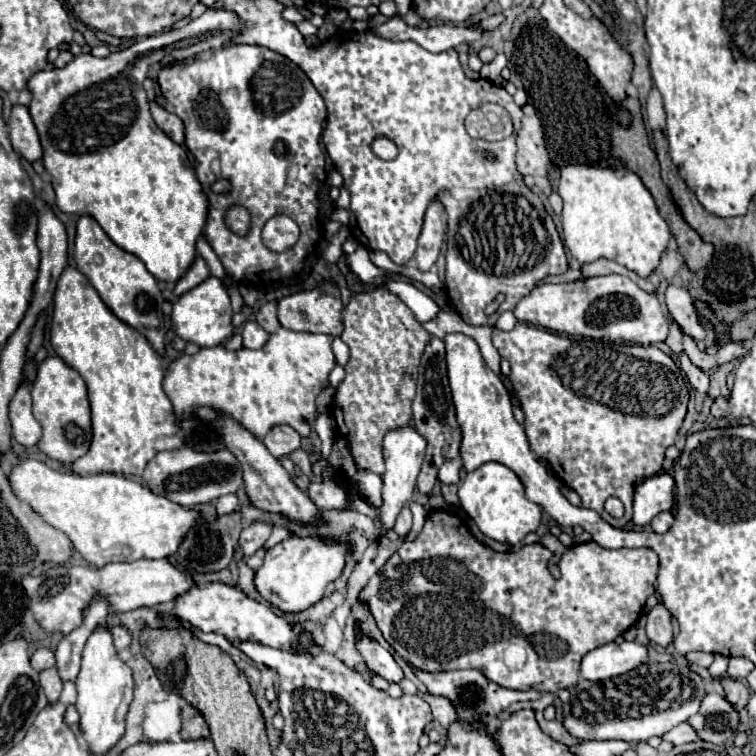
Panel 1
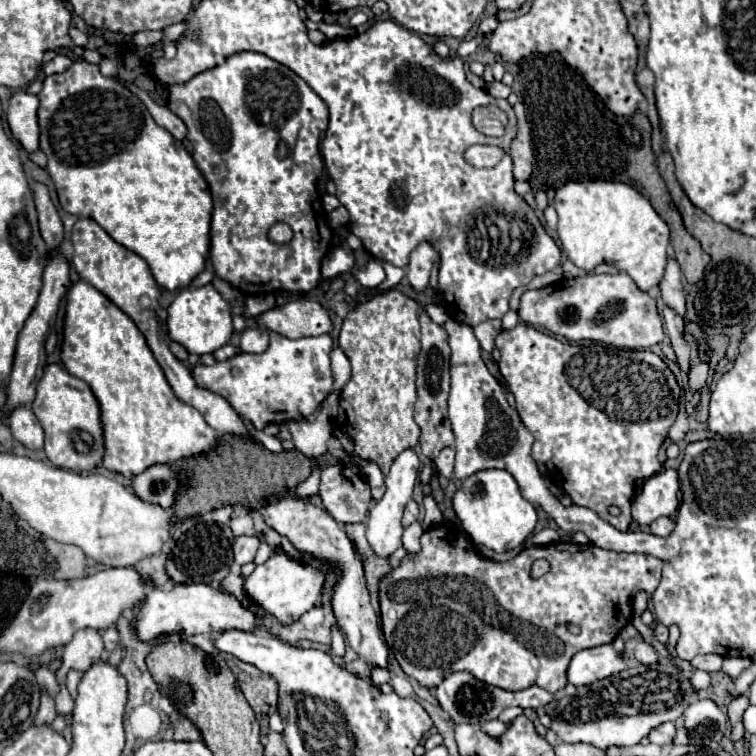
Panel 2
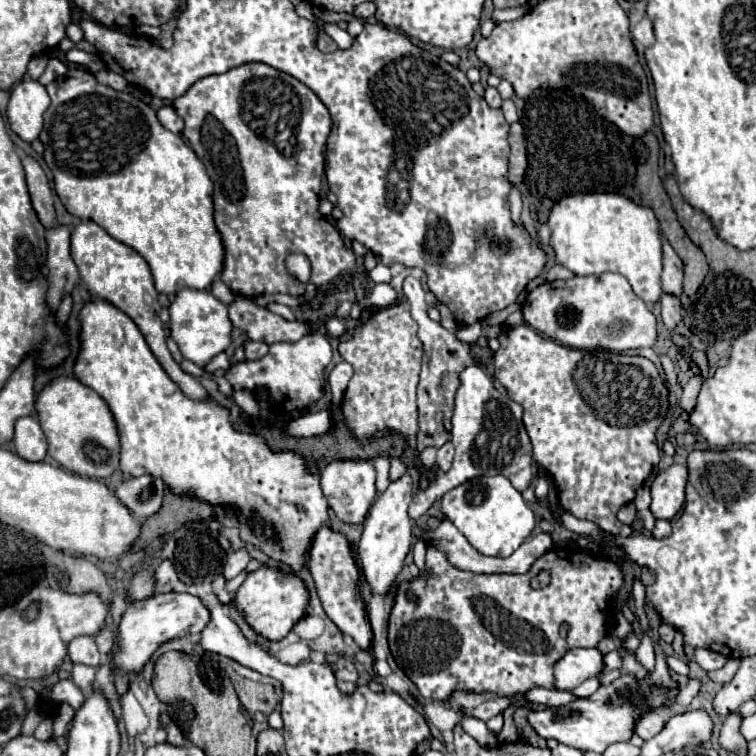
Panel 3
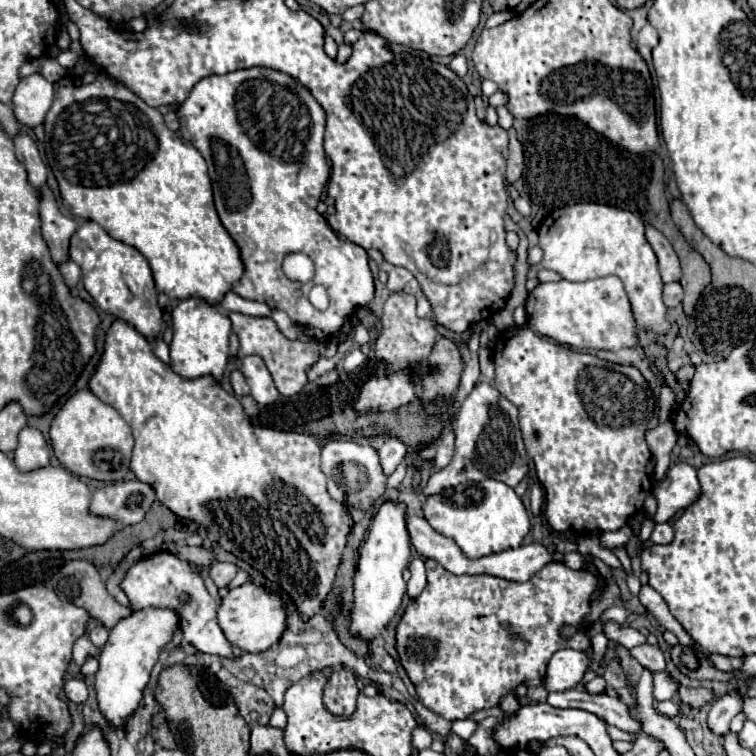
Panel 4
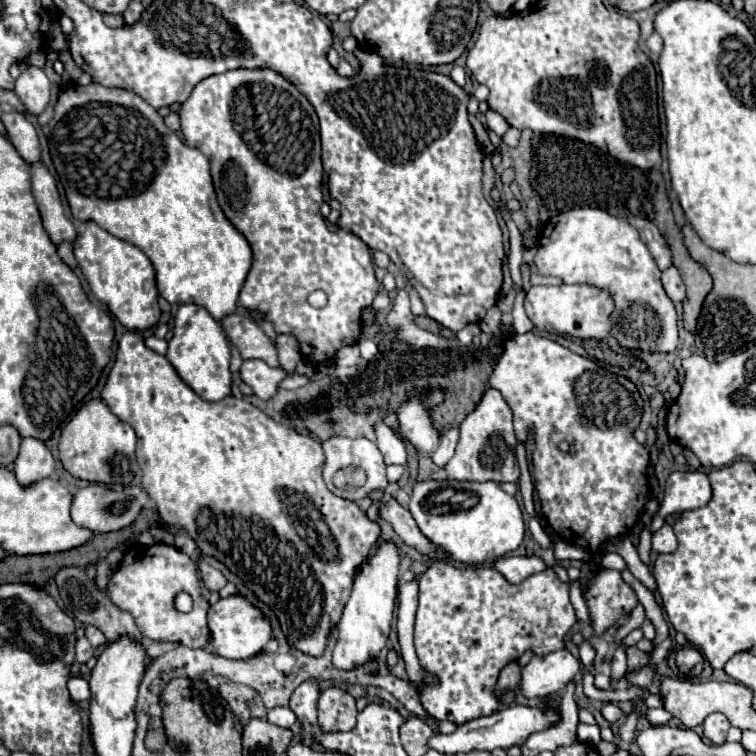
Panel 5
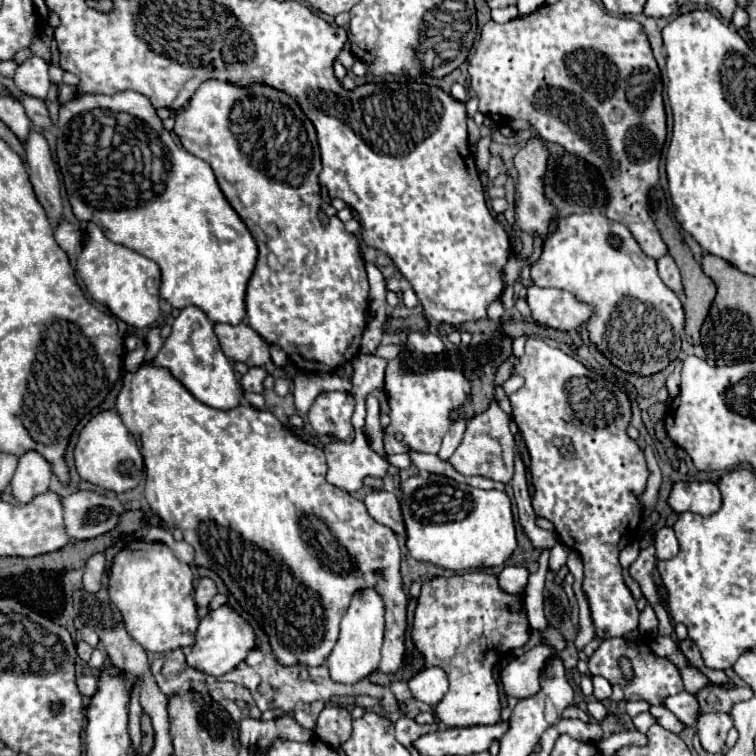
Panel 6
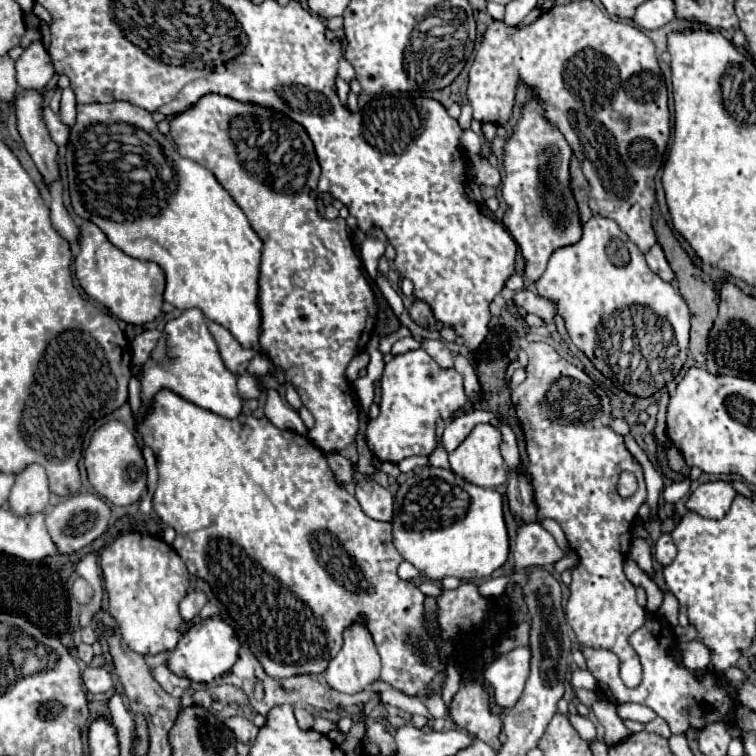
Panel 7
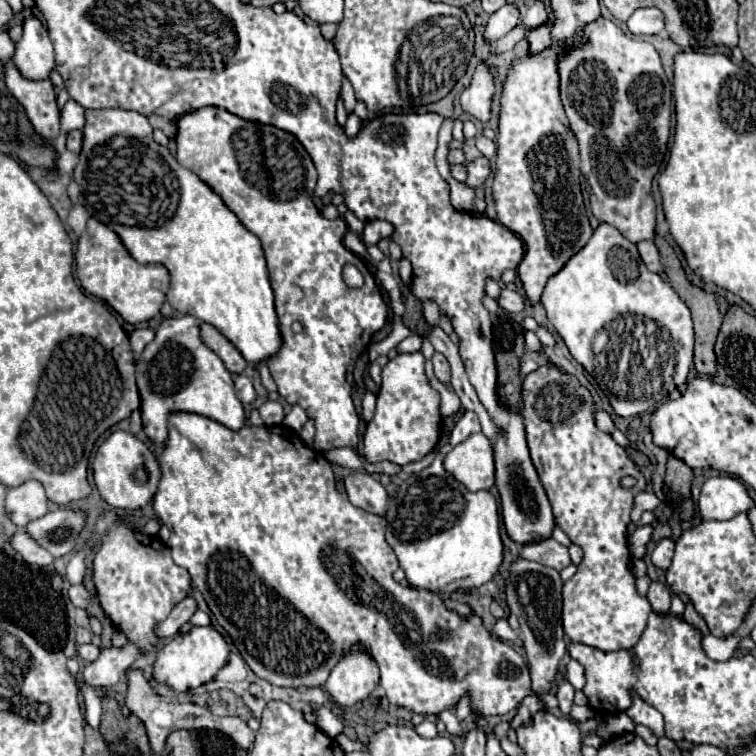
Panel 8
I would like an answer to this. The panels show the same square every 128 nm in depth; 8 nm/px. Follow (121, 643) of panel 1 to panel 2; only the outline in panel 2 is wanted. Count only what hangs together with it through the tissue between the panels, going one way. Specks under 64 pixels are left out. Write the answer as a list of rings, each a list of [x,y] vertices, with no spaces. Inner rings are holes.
[[[110,626],[110,628],[106,628],[106,630],[102,632],[102,640],[104,640],[106,650],[108,650],[108,652],[112,652],[112,650],[116,650],[116,648],[118,648],[120,634],[118,634],[118,630],[116,630],[114,626]]]

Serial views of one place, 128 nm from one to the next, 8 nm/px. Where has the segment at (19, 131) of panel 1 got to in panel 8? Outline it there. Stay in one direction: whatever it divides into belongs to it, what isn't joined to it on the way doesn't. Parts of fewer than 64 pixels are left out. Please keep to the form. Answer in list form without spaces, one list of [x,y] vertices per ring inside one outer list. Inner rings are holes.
[[[34,16],[24,22],[24,34],[16,44],[12,62],[28,80],[46,80],[54,70],[52,42],[46,28]]]

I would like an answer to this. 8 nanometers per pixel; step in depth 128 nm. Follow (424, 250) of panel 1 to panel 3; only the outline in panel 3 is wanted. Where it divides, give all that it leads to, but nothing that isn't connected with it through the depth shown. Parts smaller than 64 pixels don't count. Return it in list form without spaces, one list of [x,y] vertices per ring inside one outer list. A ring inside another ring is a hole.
[[[408,276],[404,280],[404,296],[412,306],[412,318],[418,322],[418,338],[424,344],[422,354],[422,372],[420,372],[420,384],[418,384],[418,450],[424,448],[440,448],[444,442],[450,440],[450,418],[452,418],[452,404],[454,394],[458,390],[458,374],[466,366],[472,364],[472,356],[468,352],[468,346],[464,346],[460,340],[456,340],[454,332],[446,330],[442,324],[436,324],[428,316],[428,304],[426,294],[422,290],[422,282],[414,276]]]

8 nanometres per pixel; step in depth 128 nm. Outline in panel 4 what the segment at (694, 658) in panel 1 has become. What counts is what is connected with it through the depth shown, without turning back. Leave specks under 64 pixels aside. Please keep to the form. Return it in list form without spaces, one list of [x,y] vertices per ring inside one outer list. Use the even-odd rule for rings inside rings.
[[[642,586],[638,598],[640,598],[642,606],[646,608],[646,612],[650,612],[662,628],[666,628],[666,630],[670,630],[670,632],[676,634],[676,638],[680,640],[682,646],[686,646],[686,648],[696,648],[694,640],[688,636],[688,632],[684,632],[682,624],[670,614],[670,610],[668,610],[668,606],[664,604],[662,596],[660,596],[654,588],[650,588],[650,586]],[[708,654],[708,660],[718,670],[740,670],[740,666],[742,666],[742,658],[728,658],[728,656]]]

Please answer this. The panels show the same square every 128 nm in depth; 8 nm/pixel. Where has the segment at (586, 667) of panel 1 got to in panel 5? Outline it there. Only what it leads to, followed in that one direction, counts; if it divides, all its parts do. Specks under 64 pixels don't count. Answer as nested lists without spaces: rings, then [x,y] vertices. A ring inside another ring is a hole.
[[[566,648],[550,652],[548,656],[534,656],[526,668],[522,668],[520,690],[528,698],[546,698],[562,692],[568,682],[580,670],[580,660]]]

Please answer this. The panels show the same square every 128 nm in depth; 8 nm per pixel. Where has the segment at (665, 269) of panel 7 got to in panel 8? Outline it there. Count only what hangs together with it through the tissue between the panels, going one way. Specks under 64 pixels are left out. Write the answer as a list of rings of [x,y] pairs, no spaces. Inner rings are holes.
[[[652,240],[638,242],[638,252],[640,252],[640,258],[642,258],[642,262],[646,264],[646,268],[650,272],[664,274],[662,272],[662,264],[660,264],[660,256],[658,256],[658,248],[656,248],[656,244]]]

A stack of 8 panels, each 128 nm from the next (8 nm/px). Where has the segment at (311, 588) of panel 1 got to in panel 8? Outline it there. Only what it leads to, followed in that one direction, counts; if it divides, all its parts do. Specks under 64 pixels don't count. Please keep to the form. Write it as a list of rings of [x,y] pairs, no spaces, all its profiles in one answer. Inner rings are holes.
[[[194,626],[190,632],[176,636],[172,642],[164,644],[158,650],[154,662],[154,678],[178,692],[188,688],[198,688],[200,684],[214,680],[218,670],[222,670],[228,664],[228,656],[230,656],[230,646],[214,626]]]

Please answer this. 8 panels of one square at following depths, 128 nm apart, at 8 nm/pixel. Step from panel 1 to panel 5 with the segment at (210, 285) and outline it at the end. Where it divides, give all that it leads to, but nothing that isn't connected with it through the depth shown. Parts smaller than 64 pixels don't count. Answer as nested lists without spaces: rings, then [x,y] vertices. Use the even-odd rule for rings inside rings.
[[[182,304],[174,318],[174,336],[168,342],[166,358],[178,376],[204,400],[218,402],[230,394],[230,342],[218,320],[198,304]]]

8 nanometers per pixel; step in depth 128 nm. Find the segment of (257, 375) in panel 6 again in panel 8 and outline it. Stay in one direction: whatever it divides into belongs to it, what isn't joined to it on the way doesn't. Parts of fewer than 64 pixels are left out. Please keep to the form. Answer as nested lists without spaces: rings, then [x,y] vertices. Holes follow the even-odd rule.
[[[244,374],[236,376],[234,384],[236,384],[236,396],[242,404],[252,404],[256,400],[256,390],[254,390],[252,380],[248,376],[244,376]]]

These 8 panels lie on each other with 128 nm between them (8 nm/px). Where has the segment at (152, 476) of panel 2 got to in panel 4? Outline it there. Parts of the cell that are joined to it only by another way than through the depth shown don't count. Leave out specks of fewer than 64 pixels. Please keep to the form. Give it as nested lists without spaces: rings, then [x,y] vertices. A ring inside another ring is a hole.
[[[140,480],[114,482],[94,492],[90,510],[98,516],[112,516],[128,526],[142,522],[154,500],[156,492],[150,484]]]

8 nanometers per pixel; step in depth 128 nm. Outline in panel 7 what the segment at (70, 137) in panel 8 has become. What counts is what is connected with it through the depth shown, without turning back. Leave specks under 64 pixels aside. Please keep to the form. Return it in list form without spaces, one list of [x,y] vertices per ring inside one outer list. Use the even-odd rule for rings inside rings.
[[[48,106],[42,108],[42,116],[44,116],[44,124],[46,124],[52,140],[54,140],[58,146],[64,146],[64,144],[68,142],[68,132],[70,132],[68,126],[66,126],[62,120],[58,120],[58,116],[56,116]]]

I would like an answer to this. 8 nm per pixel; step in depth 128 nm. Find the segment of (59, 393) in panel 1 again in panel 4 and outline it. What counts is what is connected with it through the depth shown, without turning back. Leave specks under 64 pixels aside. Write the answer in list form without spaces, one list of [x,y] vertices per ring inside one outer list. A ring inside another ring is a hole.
[[[76,390],[58,410],[50,422],[50,440],[54,456],[60,464],[76,476],[86,476],[102,482],[124,480],[130,472],[130,454],[132,454],[132,434],[130,426],[122,416],[90,390]]]

